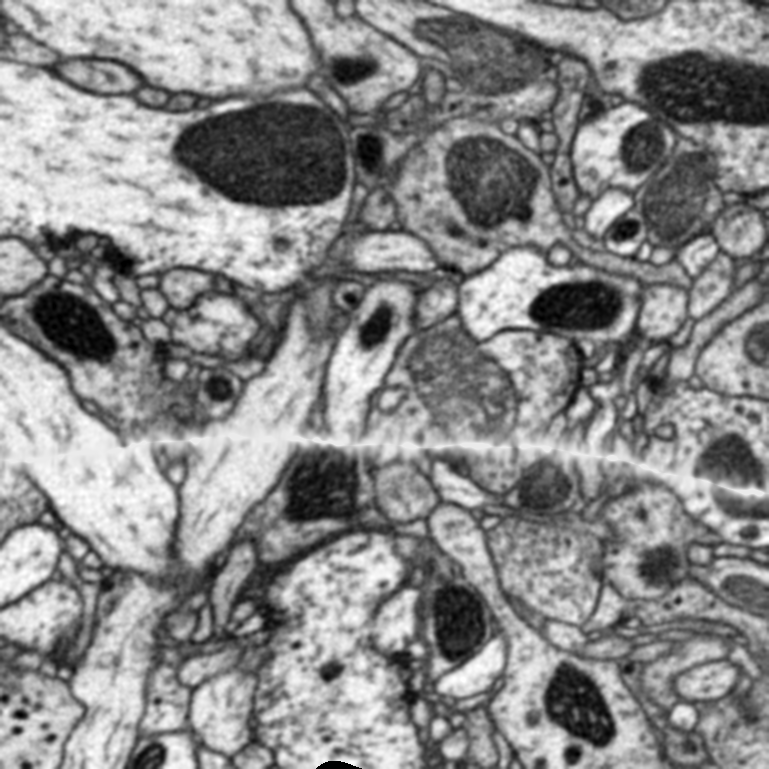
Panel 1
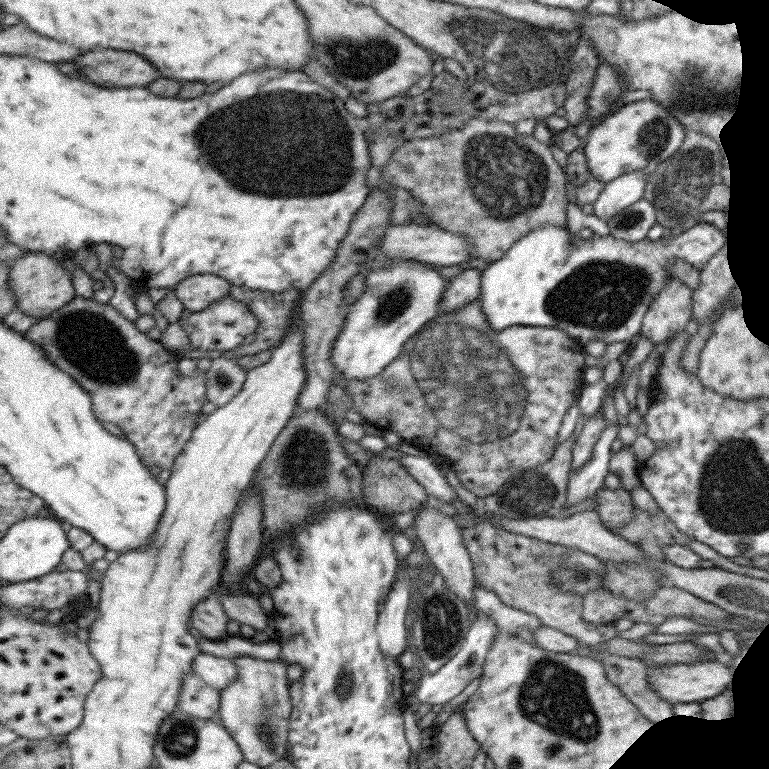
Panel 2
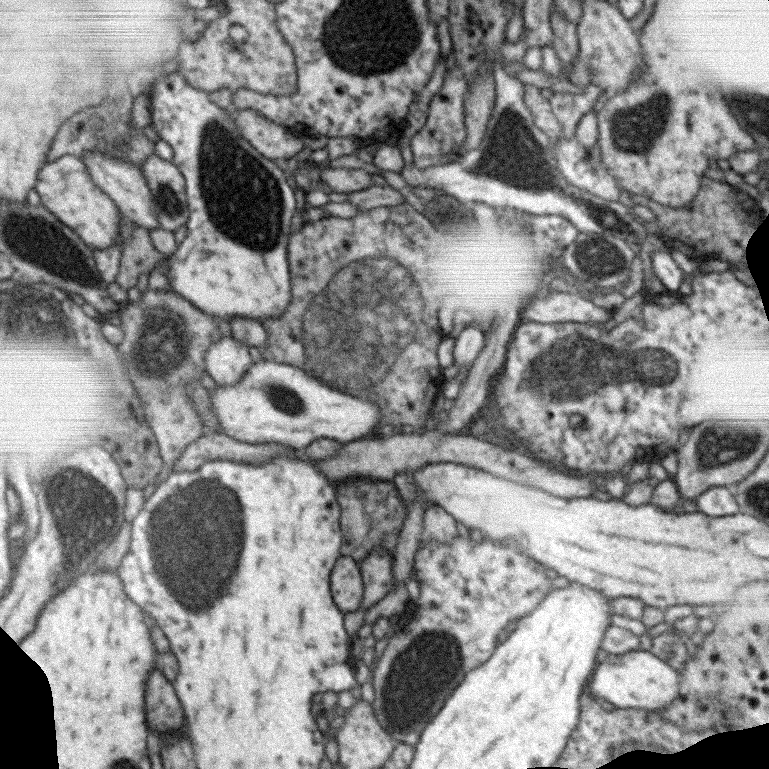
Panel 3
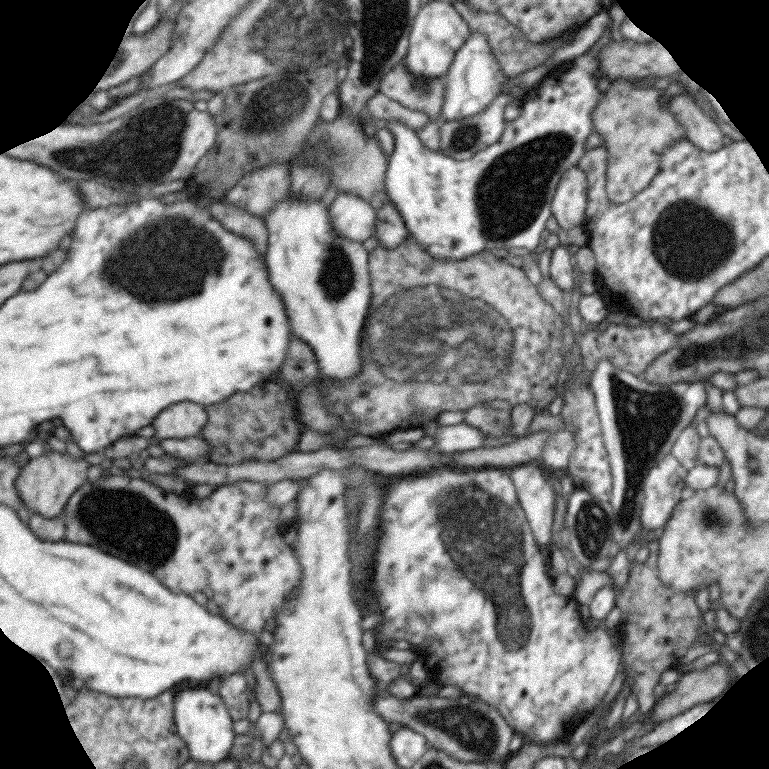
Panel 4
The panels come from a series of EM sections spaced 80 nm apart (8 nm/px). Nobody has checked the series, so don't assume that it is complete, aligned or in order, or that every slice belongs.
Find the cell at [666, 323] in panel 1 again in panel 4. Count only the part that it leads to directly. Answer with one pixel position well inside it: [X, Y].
[569, 202]

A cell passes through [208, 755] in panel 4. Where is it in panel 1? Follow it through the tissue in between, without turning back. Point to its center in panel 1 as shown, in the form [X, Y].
[30, 556]

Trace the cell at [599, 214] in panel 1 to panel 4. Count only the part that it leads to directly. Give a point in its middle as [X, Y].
[476, 76]

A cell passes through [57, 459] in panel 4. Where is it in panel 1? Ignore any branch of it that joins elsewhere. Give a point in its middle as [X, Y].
[9, 266]

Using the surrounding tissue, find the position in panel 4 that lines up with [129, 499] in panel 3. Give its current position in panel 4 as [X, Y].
[175, 182]

